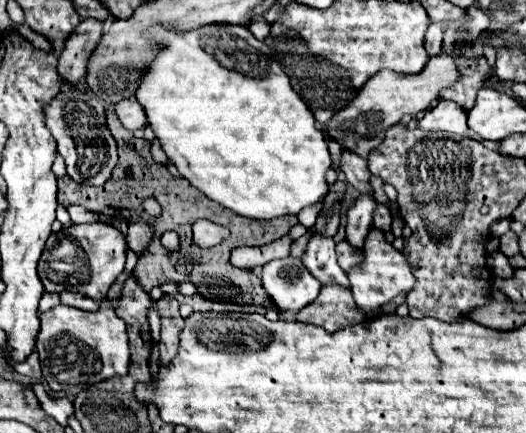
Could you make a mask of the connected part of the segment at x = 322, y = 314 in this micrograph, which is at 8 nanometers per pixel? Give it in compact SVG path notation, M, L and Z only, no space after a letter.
M339 283L323 285L317 301L295 315L297 321L323 327L325 331L339 331L361 323L361 309L355 305L349 289Z

